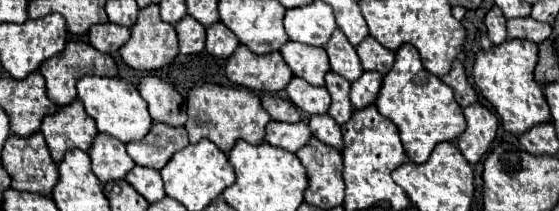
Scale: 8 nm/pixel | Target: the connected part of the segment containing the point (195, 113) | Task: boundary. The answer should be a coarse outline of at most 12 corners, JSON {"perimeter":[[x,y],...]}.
{"perimeter":[[202,83],[186,99],[190,143],[228,153],[264,141],[270,115],[248,89]]}

